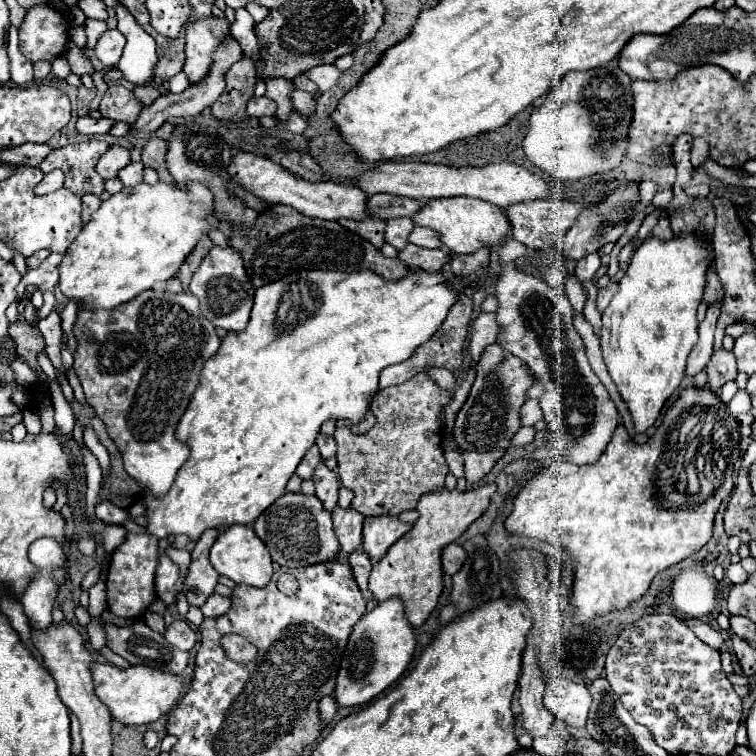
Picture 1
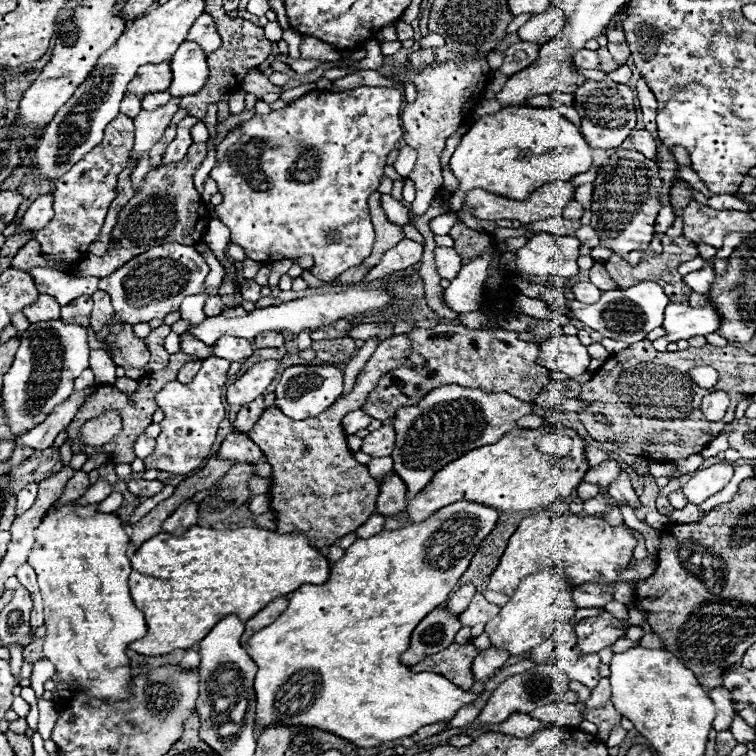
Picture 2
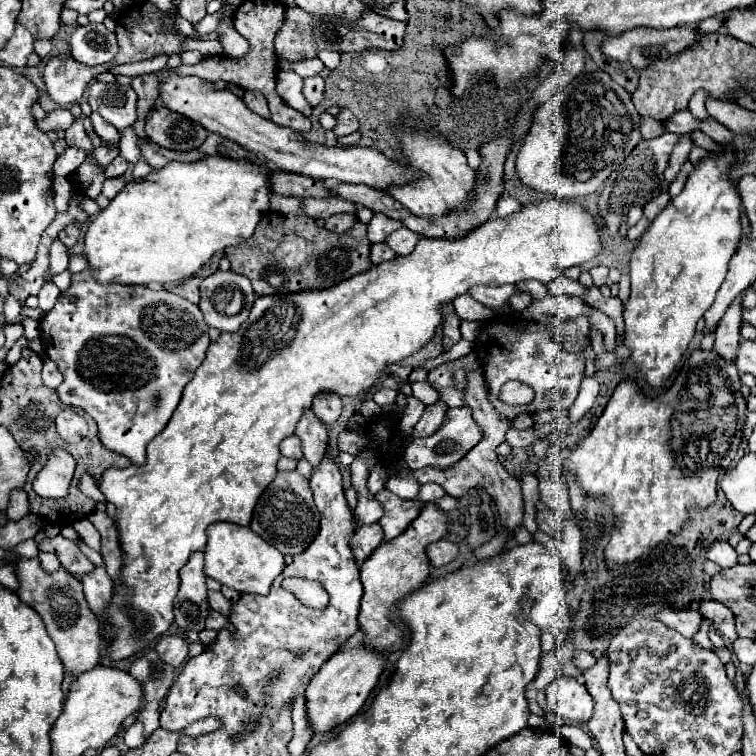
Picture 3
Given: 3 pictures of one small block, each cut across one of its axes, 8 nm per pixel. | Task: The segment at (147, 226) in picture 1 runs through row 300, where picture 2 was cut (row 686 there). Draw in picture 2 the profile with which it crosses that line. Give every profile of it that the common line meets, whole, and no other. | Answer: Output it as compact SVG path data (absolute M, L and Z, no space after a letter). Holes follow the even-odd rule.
M68 502L64 506L56 506L56 508L50 508L48 514L42 518L40 526L36 528L34 532L34 548L32 552L28 554L28 562L30 566L36 570L38 574L38 586L40 586L40 594L42 594L42 600L44 600L44 626L46 626L46 636L44 636L44 654L46 658L56 666L56 672L60 676L60 680L64 680L66 684L72 684L78 692L84 692L84 694L90 694L94 698L100 698L100 700L124 700L130 696L130 680L132 680L132 674L130 674L130 660L126 656L126 648L130 642L134 640L140 640L146 636L146 622L144 622L144 614L134 606L132 598L130 598L130 590L128 590L128 576L130 576L130 560L126 556L126 550L128 550L128 534L126 534L126 528L122 524L122 520L110 512L110 514L104 514L104 512L98 512L98 504L88 504L88 506L80 506L76 502Z

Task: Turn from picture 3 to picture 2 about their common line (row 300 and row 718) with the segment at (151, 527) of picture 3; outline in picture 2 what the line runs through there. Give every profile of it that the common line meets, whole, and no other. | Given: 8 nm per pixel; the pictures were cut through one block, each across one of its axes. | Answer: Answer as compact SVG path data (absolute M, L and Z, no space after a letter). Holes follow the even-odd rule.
M466 500L450 504L450 506L434 512L424 522L414 522L414 524L408 524L400 530L380 532L380 534L366 538L366 540L362 540L362 538L356 540L350 548L346 548L346 554L338 562L332 564L326 584L318 584L318 586L316 584L304 584L304 586L300 586L294 592L294 596L290 598L290 604L284 610L284 614L274 624L270 624L268 628L262 628L260 632L256 632L246 642L248 654L258 664L258 672L256 672L256 680L254 680L254 690L256 690L256 730L254 732L260 734L264 728L270 728L272 724L276 724L276 726L308 726L308 728L320 728L324 732L332 732L336 736L344 736L344 740L352 740L352 744L356 744L358 748L374 748L382 742L390 742L390 740L410 736L416 730L420 730L422 726L452 720L462 706L474 702L478 698L478 694L464 692L464 690L452 686L450 680L446 680L440 674L432 674L432 672L406 674L406 672L412 672L412 670L408 666L400 664L400 654L406 652L406 648L410 644L410 634L420 624L420 620L448 598L450 590L456 586L460 576L466 572L472 556L476 554L480 540L484 540L490 534L496 520L498 520L498 512L494 508L488 508L488 506L482 506L482 504L476 504L476 502L466 502Z

